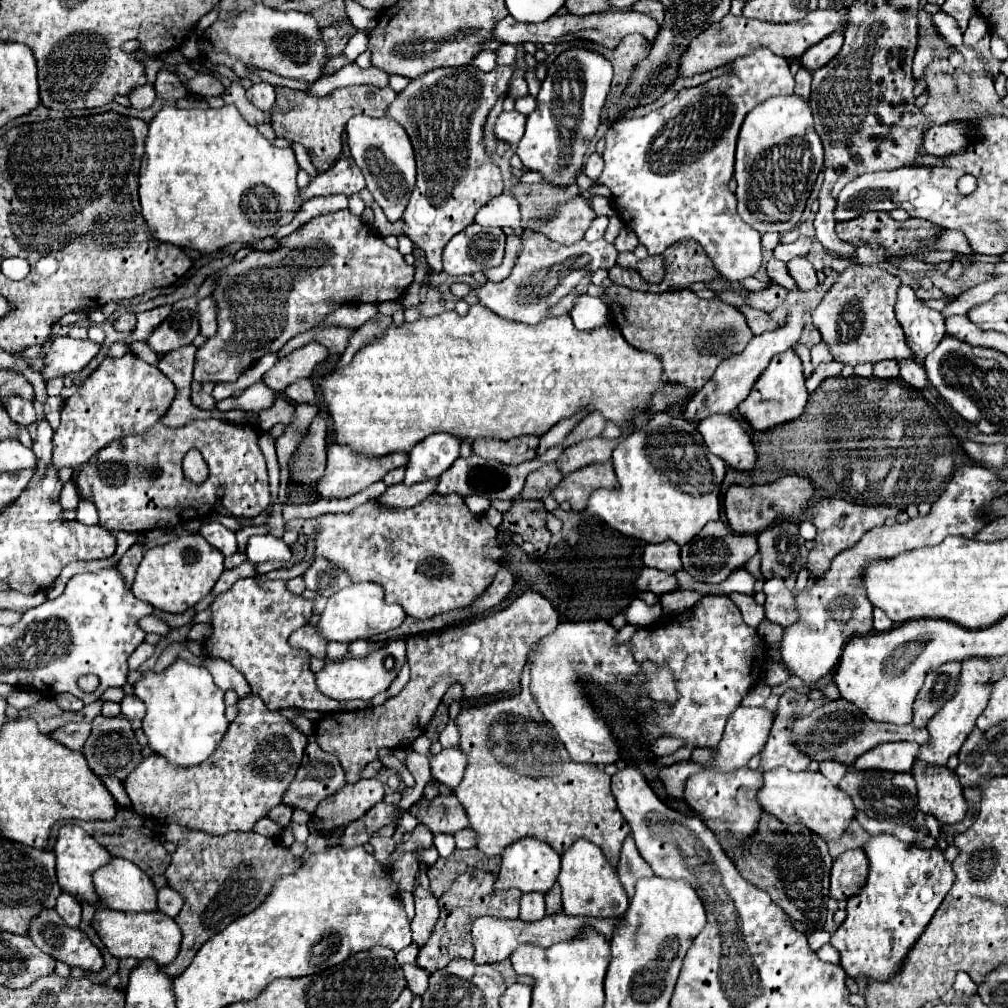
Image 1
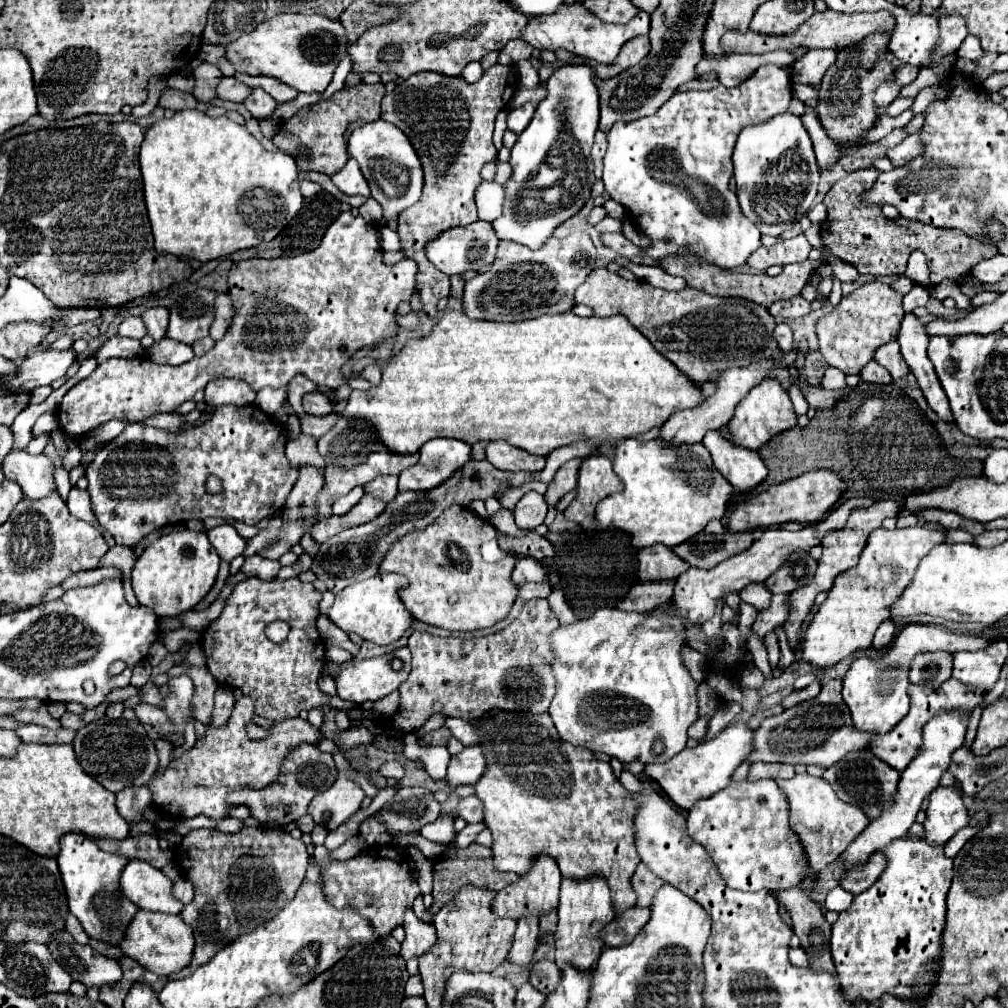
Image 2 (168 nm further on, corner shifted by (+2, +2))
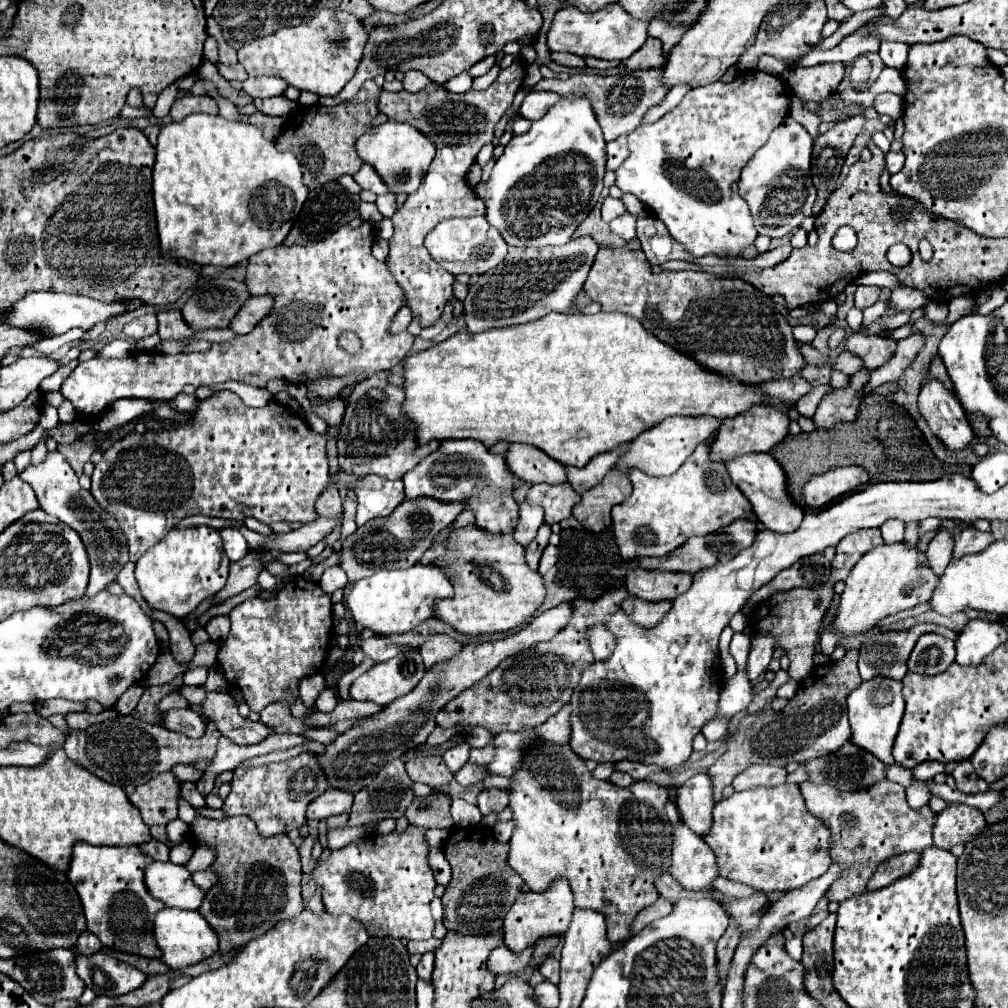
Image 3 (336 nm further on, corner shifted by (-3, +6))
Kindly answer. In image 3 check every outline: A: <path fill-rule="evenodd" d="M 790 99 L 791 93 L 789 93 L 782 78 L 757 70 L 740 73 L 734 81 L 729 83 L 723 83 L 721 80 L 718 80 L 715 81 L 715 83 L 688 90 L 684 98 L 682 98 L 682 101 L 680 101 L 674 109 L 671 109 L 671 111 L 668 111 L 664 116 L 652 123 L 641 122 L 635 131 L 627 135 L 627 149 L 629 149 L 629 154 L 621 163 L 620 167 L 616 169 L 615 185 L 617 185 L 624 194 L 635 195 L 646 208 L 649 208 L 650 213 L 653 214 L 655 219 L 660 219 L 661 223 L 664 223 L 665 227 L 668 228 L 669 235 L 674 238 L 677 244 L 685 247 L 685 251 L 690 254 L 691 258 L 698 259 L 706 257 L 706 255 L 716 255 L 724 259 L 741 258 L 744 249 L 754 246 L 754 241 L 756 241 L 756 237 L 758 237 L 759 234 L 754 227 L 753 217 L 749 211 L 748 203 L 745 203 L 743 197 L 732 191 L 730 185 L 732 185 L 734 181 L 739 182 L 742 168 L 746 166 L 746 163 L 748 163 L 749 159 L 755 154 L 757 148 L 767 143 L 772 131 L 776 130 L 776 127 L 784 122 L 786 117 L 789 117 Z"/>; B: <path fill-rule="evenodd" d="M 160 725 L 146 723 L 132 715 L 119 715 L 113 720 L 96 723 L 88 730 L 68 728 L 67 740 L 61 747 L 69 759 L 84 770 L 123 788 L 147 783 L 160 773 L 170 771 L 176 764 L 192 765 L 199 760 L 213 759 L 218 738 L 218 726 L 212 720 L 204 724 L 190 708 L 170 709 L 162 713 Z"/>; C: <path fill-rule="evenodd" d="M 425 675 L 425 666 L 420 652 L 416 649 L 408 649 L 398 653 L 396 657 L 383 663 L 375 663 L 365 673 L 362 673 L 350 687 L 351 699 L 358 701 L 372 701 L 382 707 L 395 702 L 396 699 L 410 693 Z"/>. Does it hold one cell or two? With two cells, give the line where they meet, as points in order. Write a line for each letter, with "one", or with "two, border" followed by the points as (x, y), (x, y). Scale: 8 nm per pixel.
A: one
B: two, border (160, 724), (169, 730), (194, 738), (201, 736), (207, 725)
C: one

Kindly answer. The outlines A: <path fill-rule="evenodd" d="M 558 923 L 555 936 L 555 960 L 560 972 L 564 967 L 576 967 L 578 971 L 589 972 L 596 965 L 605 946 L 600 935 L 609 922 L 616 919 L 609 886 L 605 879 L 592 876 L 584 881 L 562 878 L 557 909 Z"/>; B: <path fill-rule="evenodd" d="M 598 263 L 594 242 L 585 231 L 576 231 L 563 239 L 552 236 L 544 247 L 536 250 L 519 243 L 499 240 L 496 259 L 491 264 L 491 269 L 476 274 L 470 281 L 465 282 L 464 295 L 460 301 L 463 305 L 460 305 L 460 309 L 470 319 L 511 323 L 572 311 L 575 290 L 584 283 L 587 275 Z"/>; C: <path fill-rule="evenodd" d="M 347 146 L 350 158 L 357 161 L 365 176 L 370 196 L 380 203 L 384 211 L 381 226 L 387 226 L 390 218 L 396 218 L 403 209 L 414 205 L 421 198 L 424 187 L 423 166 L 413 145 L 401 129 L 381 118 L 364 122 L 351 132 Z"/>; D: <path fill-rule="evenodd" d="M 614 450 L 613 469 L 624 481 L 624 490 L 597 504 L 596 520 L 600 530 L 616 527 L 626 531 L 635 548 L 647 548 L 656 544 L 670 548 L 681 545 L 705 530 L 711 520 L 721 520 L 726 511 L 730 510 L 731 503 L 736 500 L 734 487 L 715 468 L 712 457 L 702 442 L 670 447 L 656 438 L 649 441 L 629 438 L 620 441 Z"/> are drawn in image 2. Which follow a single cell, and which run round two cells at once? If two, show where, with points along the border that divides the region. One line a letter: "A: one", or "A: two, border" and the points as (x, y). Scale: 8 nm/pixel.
A: one
B: one
C: one
D: one

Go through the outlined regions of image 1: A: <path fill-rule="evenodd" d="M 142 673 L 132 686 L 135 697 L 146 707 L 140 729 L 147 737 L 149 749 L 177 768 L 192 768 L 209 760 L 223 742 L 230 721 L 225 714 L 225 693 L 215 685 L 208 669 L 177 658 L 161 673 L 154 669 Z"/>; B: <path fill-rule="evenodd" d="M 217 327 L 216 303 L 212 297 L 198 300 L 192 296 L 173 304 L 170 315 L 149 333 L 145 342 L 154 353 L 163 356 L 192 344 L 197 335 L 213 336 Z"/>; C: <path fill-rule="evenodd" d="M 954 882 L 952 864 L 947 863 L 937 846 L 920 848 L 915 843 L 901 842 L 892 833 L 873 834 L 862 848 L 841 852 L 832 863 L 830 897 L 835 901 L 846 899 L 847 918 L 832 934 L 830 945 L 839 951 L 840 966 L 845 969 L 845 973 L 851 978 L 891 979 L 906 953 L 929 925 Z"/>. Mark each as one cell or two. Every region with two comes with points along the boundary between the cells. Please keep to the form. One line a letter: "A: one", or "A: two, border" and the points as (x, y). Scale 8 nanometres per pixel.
A: one
B: two, border (198, 300), (195, 315), (200, 333)
C: two, border (862, 848), (868, 865), (866, 877), (860, 888), (846, 899)

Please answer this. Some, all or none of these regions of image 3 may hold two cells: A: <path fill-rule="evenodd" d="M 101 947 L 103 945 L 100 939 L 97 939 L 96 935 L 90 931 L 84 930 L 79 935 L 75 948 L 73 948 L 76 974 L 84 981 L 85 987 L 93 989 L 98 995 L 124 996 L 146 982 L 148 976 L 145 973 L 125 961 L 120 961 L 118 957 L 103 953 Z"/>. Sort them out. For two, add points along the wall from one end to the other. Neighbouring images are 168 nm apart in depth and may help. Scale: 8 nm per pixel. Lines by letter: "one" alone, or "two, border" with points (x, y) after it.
A: two, border (75, 947), (84, 954), (91, 954), (97, 950), (100, 951)

